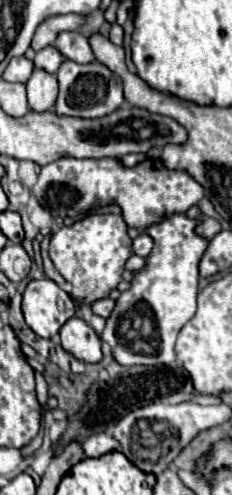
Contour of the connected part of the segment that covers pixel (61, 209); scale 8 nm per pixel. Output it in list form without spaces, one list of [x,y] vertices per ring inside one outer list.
[[[60,157],[42,167],[36,185],[32,187],[38,203],[52,213],[52,217],[80,217],[98,205],[116,203],[128,227],[140,229],[158,223],[164,215],[186,213],[204,197],[202,185],[186,171],[164,167],[160,159],[144,159],[134,167],[124,167],[120,159],[74,159]]]

